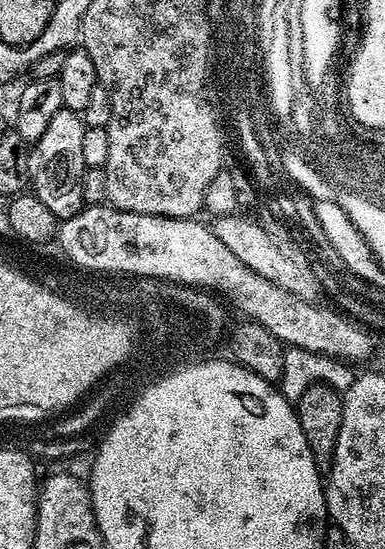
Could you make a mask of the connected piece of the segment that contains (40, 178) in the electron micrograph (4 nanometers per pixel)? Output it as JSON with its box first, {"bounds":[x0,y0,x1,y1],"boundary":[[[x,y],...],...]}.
{"bounds":[28,109,86,221],"boundary":[[[65,109],[54,113],[54,118],[50,121],[49,127],[46,128],[46,133],[42,133],[42,137],[38,137],[38,141],[31,144],[28,152],[28,182],[31,194],[36,195],[38,201],[42,201],[42,205],[46,205],[46,209],[50,209],[50,213],[54,215],[57,221],[74,217],[86,206],[82,197],[82,177],[85,169],[82,161],[84,129],[84,120],[77,112]]]}

